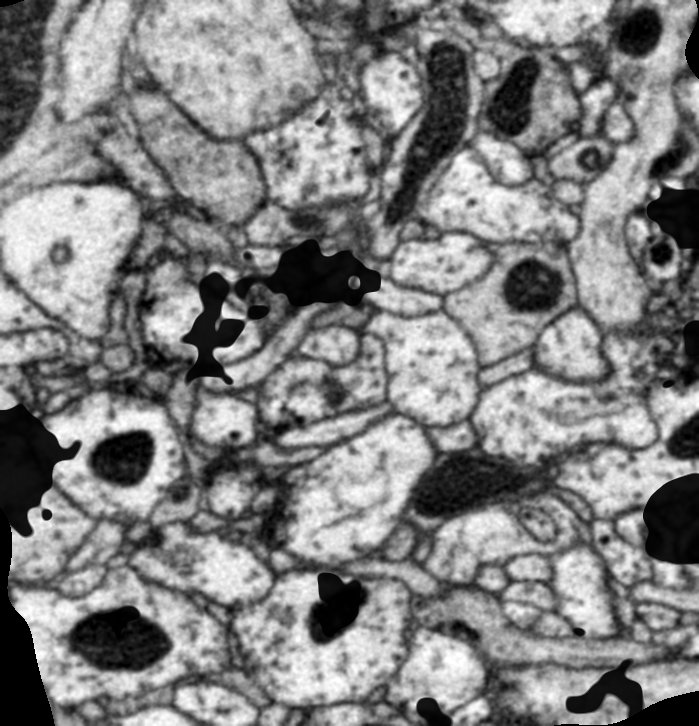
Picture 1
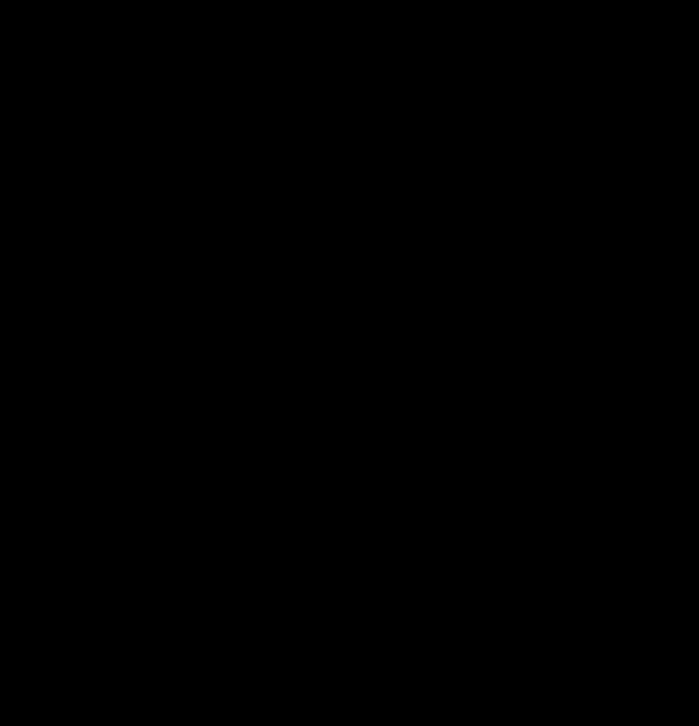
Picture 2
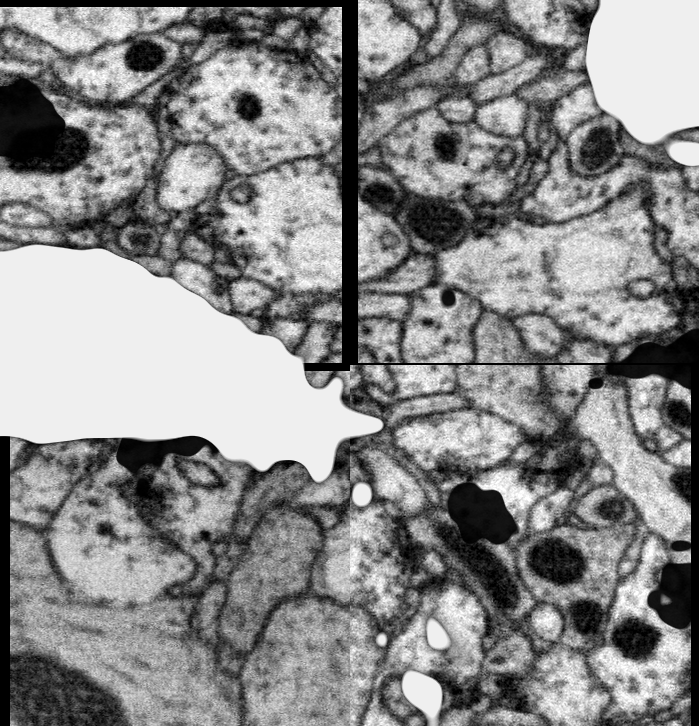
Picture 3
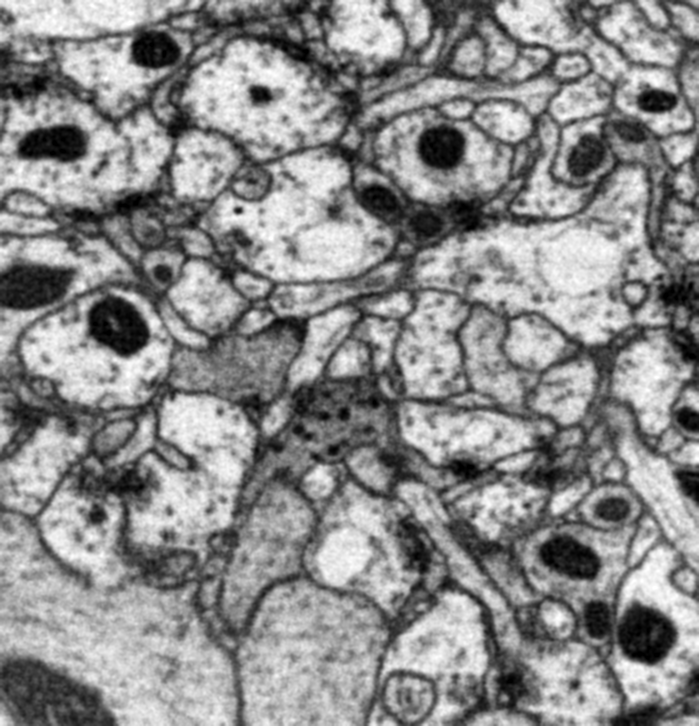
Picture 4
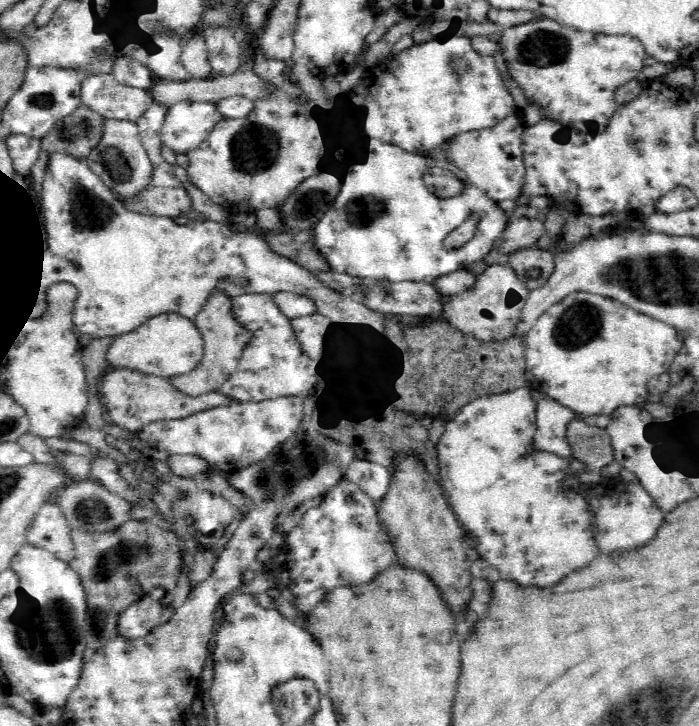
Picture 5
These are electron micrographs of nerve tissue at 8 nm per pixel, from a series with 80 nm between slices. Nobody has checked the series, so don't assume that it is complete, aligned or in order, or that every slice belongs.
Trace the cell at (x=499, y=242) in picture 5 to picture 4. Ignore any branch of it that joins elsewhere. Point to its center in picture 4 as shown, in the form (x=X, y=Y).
(x=195, y=244)

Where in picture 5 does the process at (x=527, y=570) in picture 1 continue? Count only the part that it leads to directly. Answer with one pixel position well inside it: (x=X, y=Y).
(x=188, y=124)

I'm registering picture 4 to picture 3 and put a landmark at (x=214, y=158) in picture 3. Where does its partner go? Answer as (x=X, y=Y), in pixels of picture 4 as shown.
(x=222, y=152)

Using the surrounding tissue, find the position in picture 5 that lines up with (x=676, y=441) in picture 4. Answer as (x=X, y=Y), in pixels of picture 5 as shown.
(x=22, y=441)

